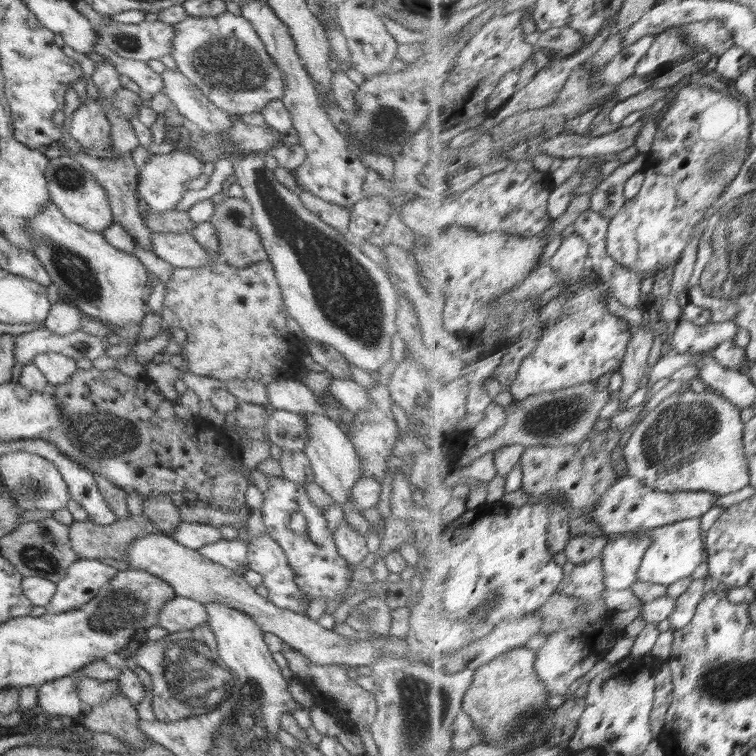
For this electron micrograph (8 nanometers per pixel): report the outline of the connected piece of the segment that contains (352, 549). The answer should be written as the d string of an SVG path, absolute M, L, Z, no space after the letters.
M342 521L332 527L333 539L338 553L352 566L360 566L369 554L365 535L352 528L350 522Z

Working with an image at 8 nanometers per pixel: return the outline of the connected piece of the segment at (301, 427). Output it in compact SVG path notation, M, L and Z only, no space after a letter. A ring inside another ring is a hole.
M270 409L266 421L268 440L282 451L297 452L305 448L305 421L300 413Z

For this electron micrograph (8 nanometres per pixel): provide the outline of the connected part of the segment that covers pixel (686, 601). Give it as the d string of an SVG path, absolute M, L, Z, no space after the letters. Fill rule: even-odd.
M706 578L695 580L691 587L678 599L678 607L669 618L671 626L676 629L683 629L688 626L696 616L700 603L706 595Z

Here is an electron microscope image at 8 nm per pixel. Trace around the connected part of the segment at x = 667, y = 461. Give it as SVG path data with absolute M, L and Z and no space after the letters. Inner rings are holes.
M711 388L705 391L696 392L688 389L684 393L674 393L658 405L647 418L640 421L637 429L630 437L625 449L622 451L629 469L629 475L639 479L644 486L656 486L652 484L652 472L664 472L664 478L670 474L676 474L676 464L678 472L684 470L686 466L694 466L692 478L682 486L684 492L712 492L718 497L732 495L736 492L744 491L744 488L751 486L751 462L747 458L747 442L745 433L746 422L742 422L742 408L734 404L719 392Z

